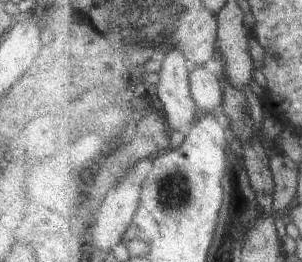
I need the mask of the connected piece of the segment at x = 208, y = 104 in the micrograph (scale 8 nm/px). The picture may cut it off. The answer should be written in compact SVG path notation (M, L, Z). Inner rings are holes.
M202 65L191 72L191 90L194 101L198 103L201 115L217 113L224 99L221 79L214 75L207 65Z

